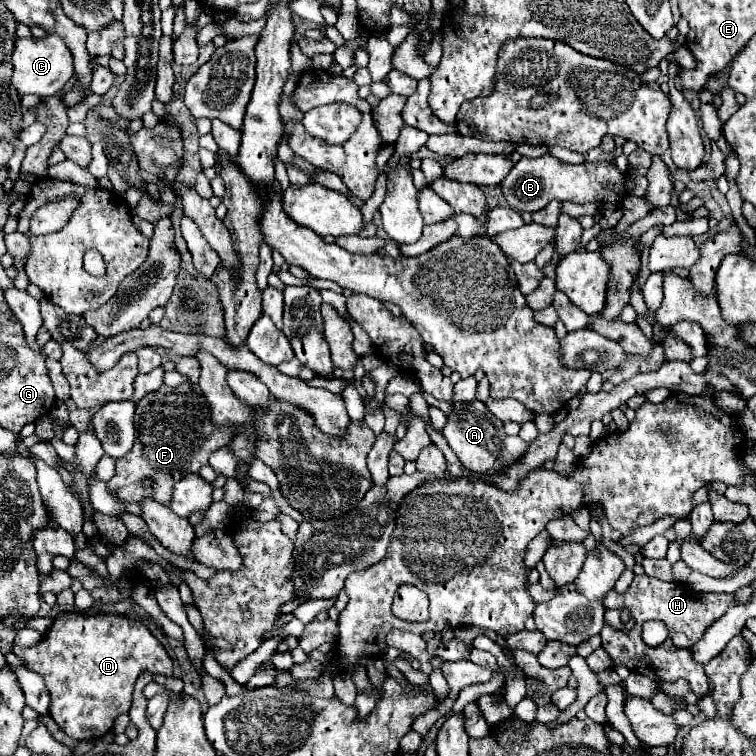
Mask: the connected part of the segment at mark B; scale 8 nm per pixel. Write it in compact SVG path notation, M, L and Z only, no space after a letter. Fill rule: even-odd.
M551 155L529 159L521 157L521 161L509 171L509 175L501 181L501 191L511 209L517 213L527 211L535 213L545 209L551 201L571 201L571 203L589 203L589 201L615 201L621 203L625 197L625 173L615 171L613 163L583 163L583 165L569 165ZM605 181L617 185L617 193L609 193L605 189Z

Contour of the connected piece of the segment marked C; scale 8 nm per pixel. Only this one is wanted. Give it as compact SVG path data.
M47 35L43 39L15 37L11 63L13 63L13 85L21 95L33 93L39 97L49 97L57 93L73 75L73 55L63 43L63 39L57 35Z

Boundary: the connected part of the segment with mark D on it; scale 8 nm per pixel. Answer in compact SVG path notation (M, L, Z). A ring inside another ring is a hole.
M57 615L43 639L27 649L13 647L23 665L39 673L51 695L49 715L73 739L93 741L111 731L115 719L131 707L131 693L141 673L173 675L173 661L165 647L141 621L109 615Z

